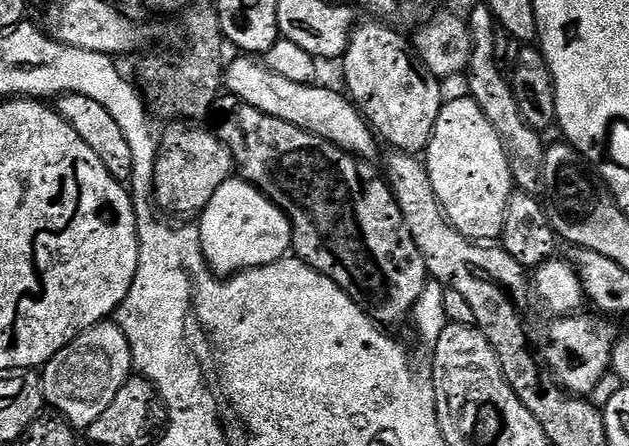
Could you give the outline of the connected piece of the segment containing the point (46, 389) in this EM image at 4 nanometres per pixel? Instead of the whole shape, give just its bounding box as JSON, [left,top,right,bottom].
[41,320,133,428]

